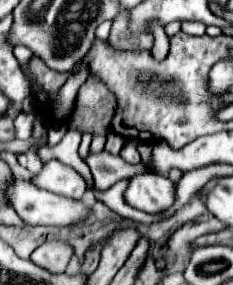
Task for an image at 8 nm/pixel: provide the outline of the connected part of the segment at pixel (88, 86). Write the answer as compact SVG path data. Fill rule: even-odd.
M88 77L88 81L78 91L76 111L68 125L76 125L78 131L90 131L94 135L106 135L115 114L116 99L108 88L98 81L98 77Z

